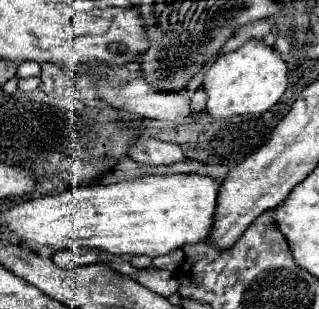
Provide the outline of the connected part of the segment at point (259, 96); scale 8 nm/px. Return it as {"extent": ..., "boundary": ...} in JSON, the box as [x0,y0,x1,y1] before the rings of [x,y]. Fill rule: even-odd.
{"extent":[202,38,288,120],"boundary":[[[250,38],[238,50],[220,54],[206,72],[202,86],[208,92],[206,112],[212,114],[216,120],[240,114],[266,112],[286,92],[288,64],[282,60],[282,56],[276,52],[274,46],[266,44],[264,38]]]}

